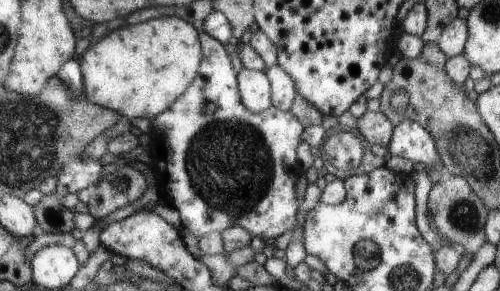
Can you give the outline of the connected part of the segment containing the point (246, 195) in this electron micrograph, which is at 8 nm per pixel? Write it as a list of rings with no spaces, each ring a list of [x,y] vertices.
[[[203,29],[200,30],[199,40],[203,44],[203,65],[199,68],[199,75],[196,76],[194,83],[181,95],[179,99],[168,108],[168,111],[162,112],[155,119],[151,120],[152,129],[149,134],[150,148],[154,164],[154,171],[158,181],[158,186],[163,192],[161,201],[169,203],[180,213],[182,219],[182,228],[188,229],[195,237],[202,237],[212,233],[222,233],[227,231],[228,226],[239,225],[247,230],[252,237],[260,237],[260,239],[275,239],[286,233],[290,229],[294,229],[297,224],[296,214],[298,214],[298,202],[296,202],[296,180],[302,174],[300,168],[284,168],[286,164],[292,164],[296,160],[296,148],[302,142],[302,130],[304,126],[294,118],[294,114],[290,111],[276,109],[274,106],[268,108],[268,111],[260,113],[252,113],[243,105],[242,95],[239,93],[239,84],[236,84],[236,70],[232,66],[232,60],[224,48],[224,44],[214,37],[210,37]]]

